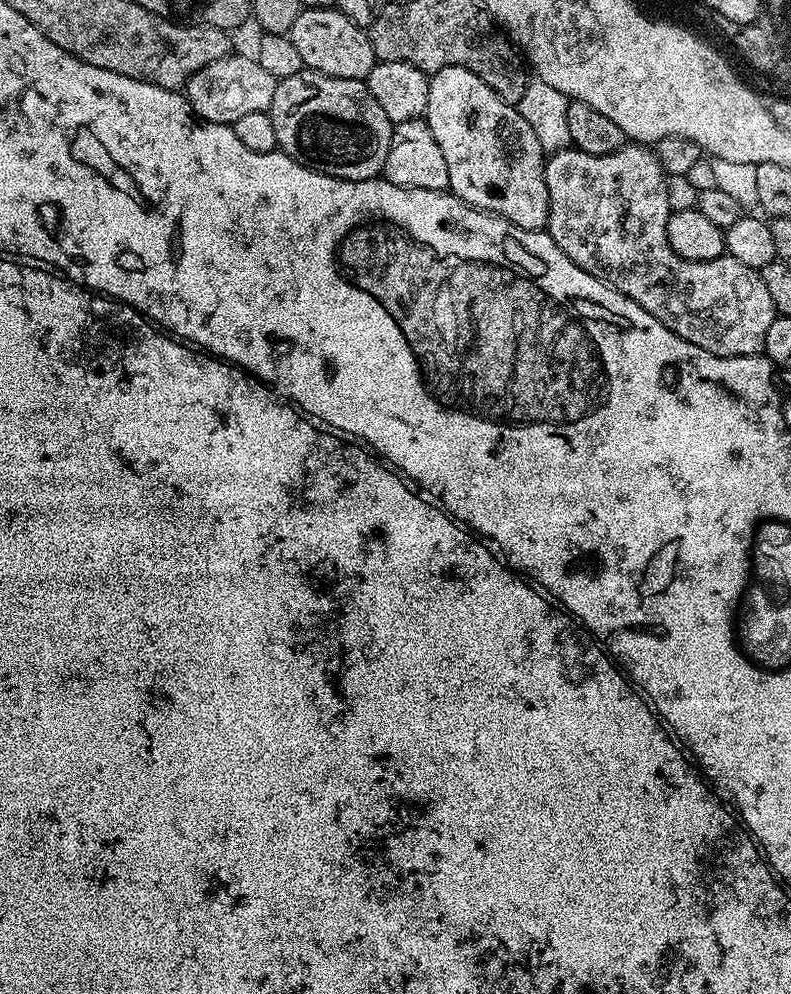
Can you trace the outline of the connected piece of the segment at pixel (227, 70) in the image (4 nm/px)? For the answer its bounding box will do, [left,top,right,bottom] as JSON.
[186,55,278,126]

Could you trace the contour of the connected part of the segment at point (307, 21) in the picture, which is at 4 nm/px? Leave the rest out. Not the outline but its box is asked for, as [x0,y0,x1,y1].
[291,6,377,81]

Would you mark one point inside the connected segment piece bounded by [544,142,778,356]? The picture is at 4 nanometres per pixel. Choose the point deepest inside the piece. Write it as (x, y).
(608, 212)

